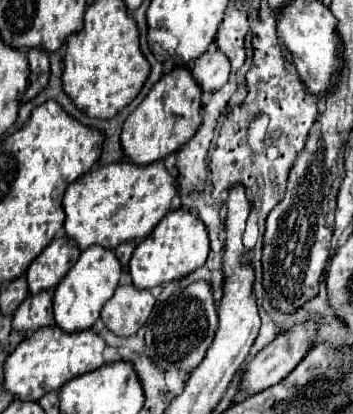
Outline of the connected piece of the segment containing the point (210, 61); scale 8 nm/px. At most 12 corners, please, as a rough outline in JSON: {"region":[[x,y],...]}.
{"region":[[212,43],[192,65],[204,93],[224,87],[230,61]]}

